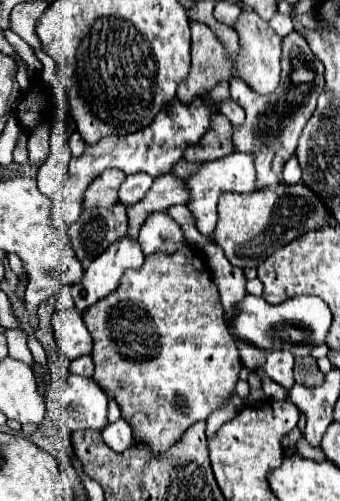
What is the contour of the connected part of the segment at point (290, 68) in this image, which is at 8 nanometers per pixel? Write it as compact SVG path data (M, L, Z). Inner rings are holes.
M292 33L282 41L282 79L284 79L282 85L272 93L272 97L260 97L258 93L238 93L238 87L230 87L230 99L236 101L246 111L244 125L234 127L234 151L236 153L238 151L254 153L254 165L256 165L256 177L258 177L256 191L266 189L266 187L274 187L280 183L282 169L284 169L286 161L292 157L292 153L298 145L298 137L300 137L306 121L314 113L316 99L324 89L324 67L310 51L306 39L300 37L298 33Z

